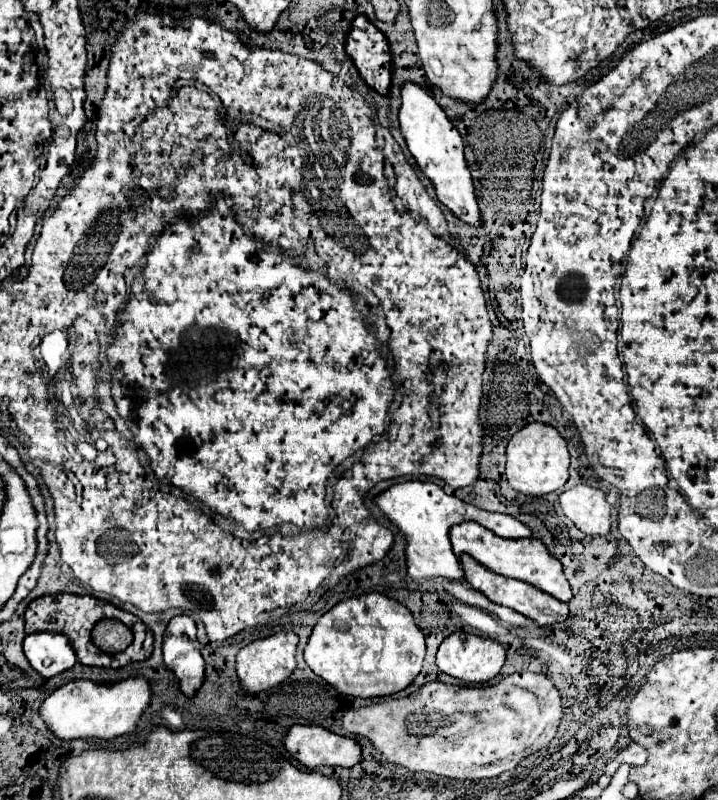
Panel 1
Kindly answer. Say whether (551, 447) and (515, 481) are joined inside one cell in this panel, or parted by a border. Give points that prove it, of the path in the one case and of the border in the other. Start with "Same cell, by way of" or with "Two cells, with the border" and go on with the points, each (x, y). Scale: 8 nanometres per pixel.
Same cell, by way of (538, 460)

